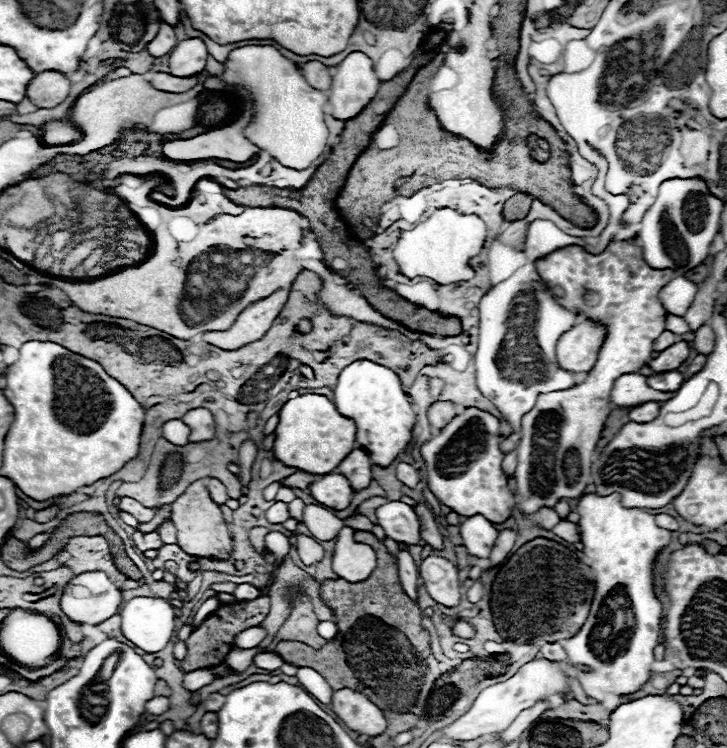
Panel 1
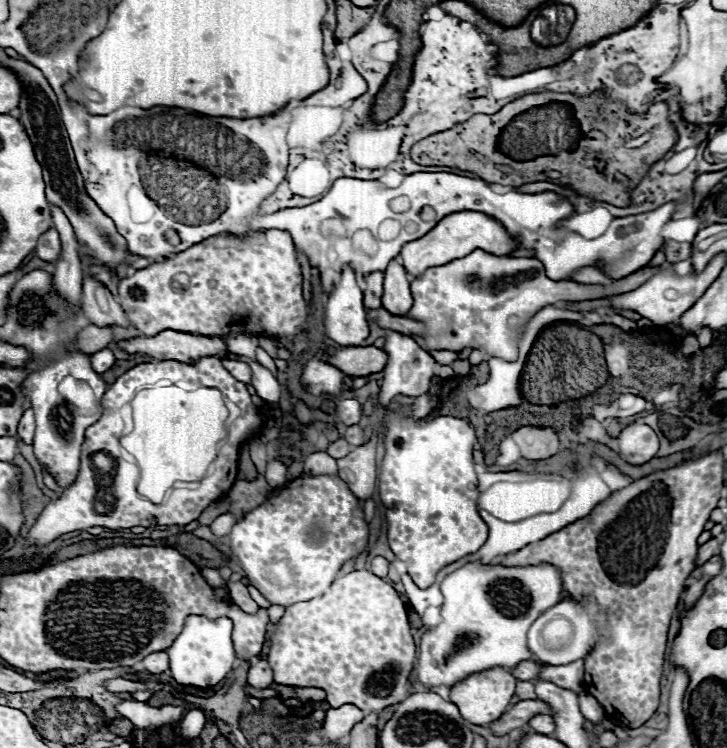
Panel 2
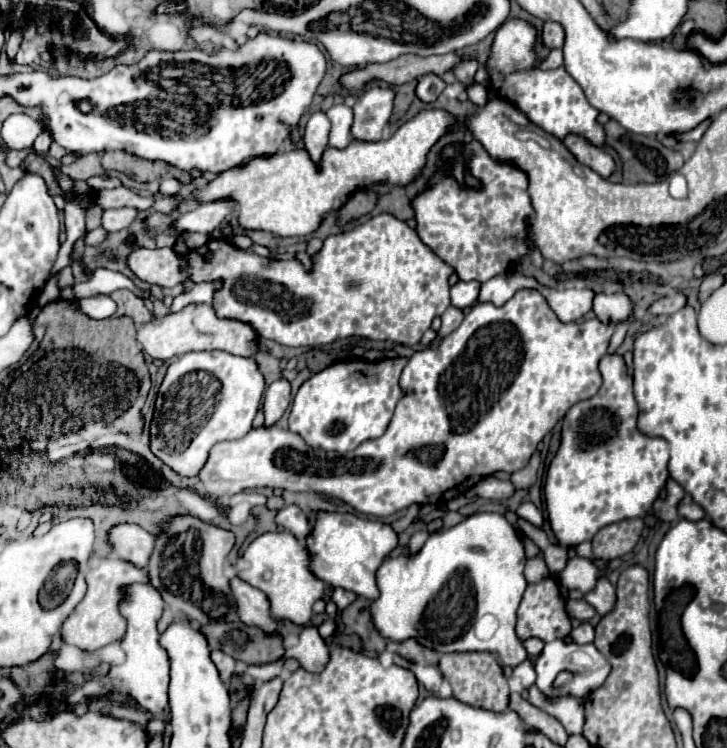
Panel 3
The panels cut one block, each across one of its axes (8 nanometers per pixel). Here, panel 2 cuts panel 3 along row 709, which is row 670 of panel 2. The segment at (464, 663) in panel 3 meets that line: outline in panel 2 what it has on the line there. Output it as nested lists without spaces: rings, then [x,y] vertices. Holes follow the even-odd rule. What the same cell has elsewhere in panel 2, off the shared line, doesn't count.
[[[490,668],[484,672],[470,674],[464,680],[456,682],[450,688],[450,702],[458,706],[464,720],[478,726],[486,726],[490,724],[490,720],[502,716],[502,712],[508,708],[510,698],[514,696],[514,688],[516,688],[516,678],[510,672],[506,672],[504,668]]]

